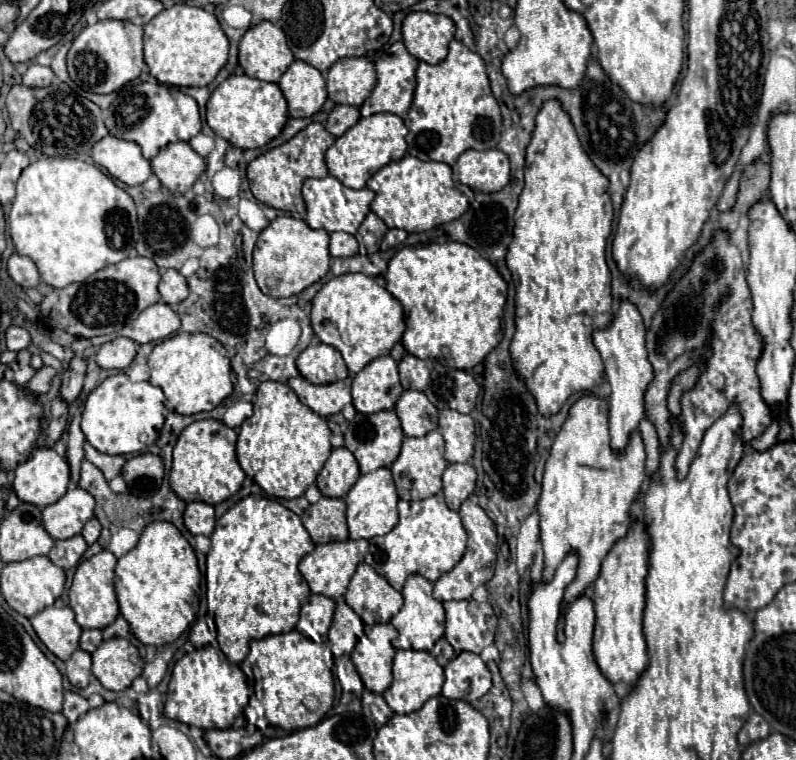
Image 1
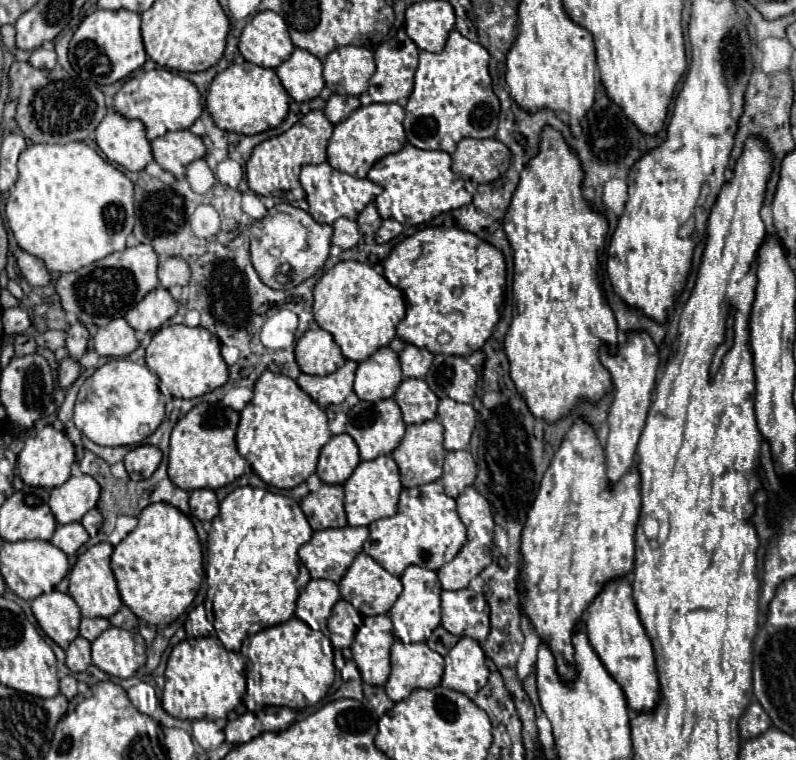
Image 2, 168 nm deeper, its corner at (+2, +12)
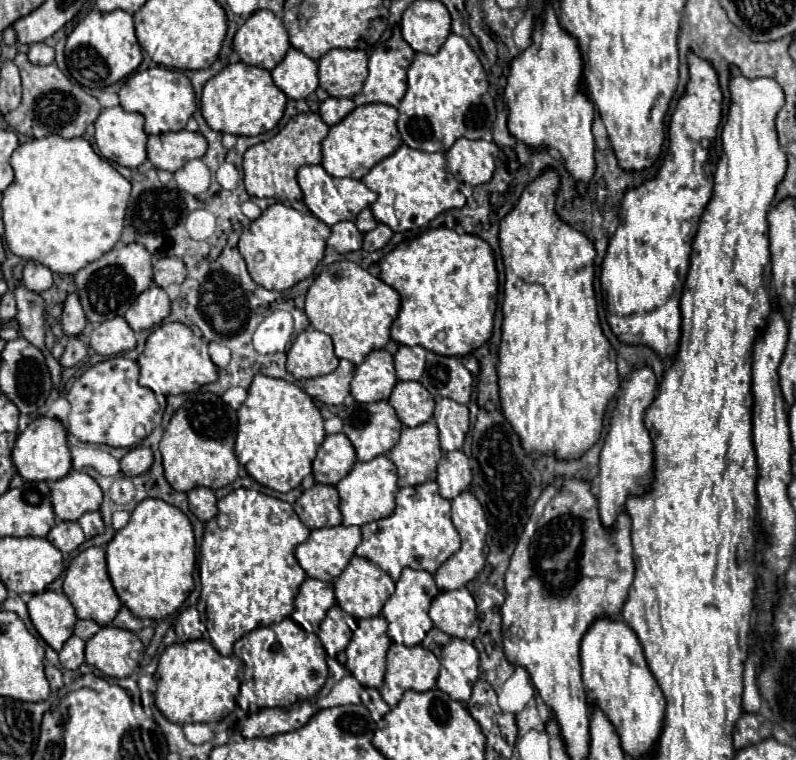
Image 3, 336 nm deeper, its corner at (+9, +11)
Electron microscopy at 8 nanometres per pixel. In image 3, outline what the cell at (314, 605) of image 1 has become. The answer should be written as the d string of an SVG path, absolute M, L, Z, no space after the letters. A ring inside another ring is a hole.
M306 578L294 600L292 620L300 624L306 632L318 632L318 624L324 620L326 612L336 604L334 584Z

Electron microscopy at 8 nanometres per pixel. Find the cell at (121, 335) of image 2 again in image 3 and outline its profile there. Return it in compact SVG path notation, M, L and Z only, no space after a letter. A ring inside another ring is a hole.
M120 316L98 324L90 334L90 348L102 356L116 356L136 346L136 338L128 322Z

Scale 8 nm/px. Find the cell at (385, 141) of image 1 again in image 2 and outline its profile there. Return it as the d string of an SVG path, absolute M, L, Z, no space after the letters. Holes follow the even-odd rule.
M371 103L367 107L359 107L345 121L335 125L333 137L327 145L327 163L341 173L349 173L359 179L367 177L373 163L389 153L397 153L405 145L403 117L405 111L397 103Z

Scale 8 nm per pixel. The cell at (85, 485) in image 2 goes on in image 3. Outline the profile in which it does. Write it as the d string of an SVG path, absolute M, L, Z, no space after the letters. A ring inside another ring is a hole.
M70 472L54 482L52 508L58 520L78 520L86 512L94 512L102 504L102 490L86 472Z

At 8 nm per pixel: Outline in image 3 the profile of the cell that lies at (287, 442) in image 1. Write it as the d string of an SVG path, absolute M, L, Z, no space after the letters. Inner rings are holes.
M254 376L244 408L238 410L236 456L258 484L276 492L290 492L300 486L302 478L312 472L312 460L324 438L320 410L304 390L286 380Z

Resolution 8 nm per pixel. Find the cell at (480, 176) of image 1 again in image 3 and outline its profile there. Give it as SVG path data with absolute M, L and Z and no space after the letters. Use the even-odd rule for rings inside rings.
M460 138L452 150L445 153L447 169L459 183L486 184L494 174L498 152L494 142Z

